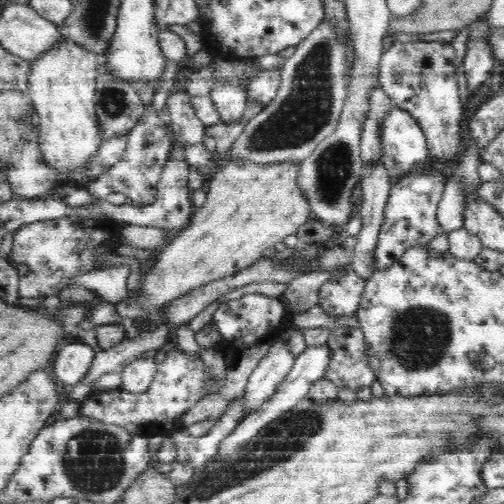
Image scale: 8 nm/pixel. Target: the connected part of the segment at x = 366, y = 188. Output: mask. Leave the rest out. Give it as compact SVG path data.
M386 166L370 170L358 185L362 191L362 204L358 216L362 218L362 227L357 235L357 243L352 248L353 257L350 270L368 280L373 274L373 250L376 248L381 222L384 220L384 208L392 188L392 180Z

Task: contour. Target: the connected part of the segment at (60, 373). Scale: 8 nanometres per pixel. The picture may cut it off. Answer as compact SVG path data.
M80 342L66 344L52 359L53 369L58 384L63 388L67 384L75 386L84 380L95 360L94 350L90 345Z

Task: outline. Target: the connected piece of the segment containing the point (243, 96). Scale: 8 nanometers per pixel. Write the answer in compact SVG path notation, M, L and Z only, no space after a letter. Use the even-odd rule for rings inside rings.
M216 85L217 88L211 88L209 97L213 100L216 109L220 113L221 120L230 124L239 121L239 118L244 117L244 113L247 107L247 92L244 89L238 89L238 87L232 87L232 85Z

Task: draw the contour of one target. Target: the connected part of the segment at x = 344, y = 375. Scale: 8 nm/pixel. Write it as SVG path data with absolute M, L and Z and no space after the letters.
M337 325L330 329L327 339L329 348L328 370L325 378L336 386L355 390L362 386L370 387L376 373L369 366L366 343L361 328L348 328Z

